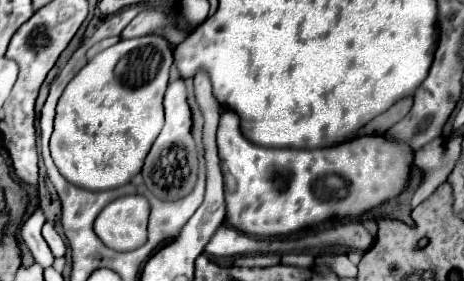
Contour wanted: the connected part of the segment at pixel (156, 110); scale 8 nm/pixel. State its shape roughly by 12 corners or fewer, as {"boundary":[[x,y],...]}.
{"boundary":[[121,39],[65,87],[59,173],[129,183],[163,127],[173,49]]}

